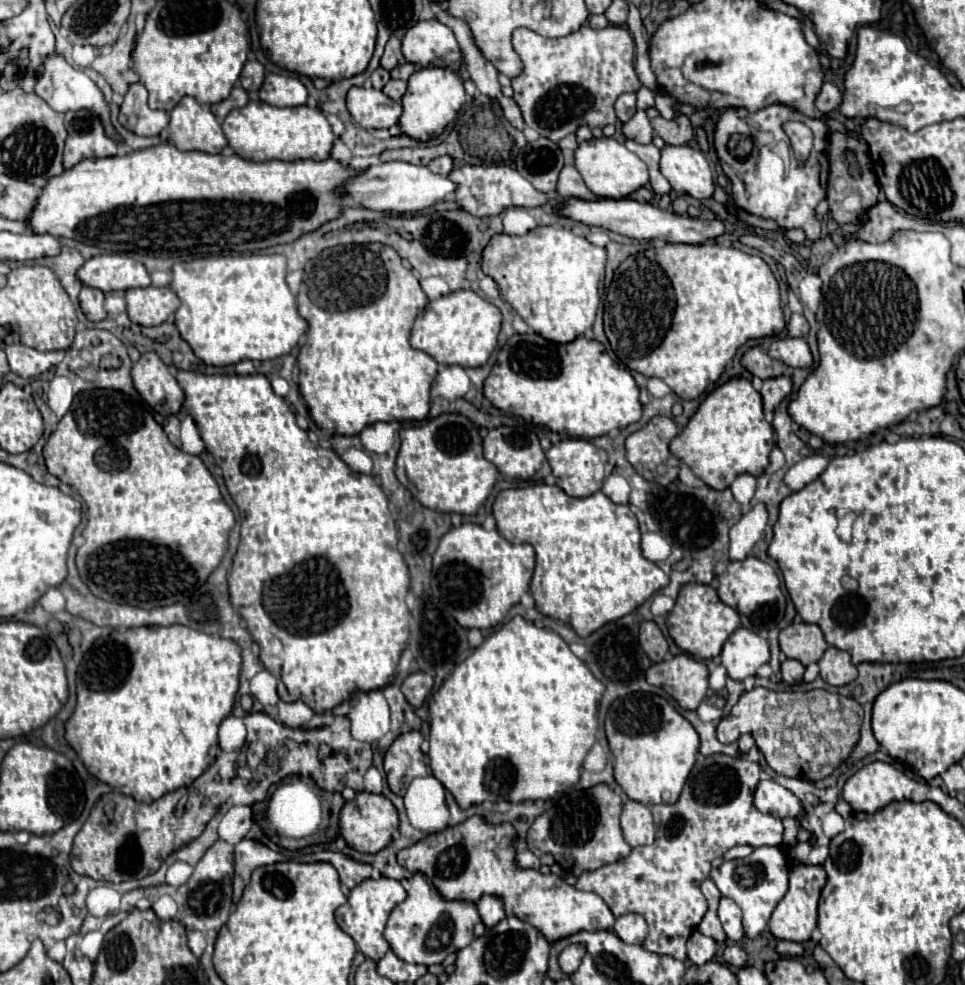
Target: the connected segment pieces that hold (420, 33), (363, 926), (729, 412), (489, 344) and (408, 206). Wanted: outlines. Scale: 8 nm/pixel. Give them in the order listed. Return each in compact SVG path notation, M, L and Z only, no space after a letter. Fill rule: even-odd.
M437 20L417 22L403 38L403 56L407 62L423 66L441 66L457 70L463 62L451 28Z
M381 876L379 880L371 880L371 878L369 878L369 880L363 880L361 884L357 884L357 886L349 892L347 902L337 908L335 920L337 920L339 928L341 928L343 932L347 932L347 934L355 940L357 948L359 948L367 958L379 962L379 960L385 956L385 952L389 950L389 944L387 944L387 940L383 938L385 922L387 922L391 910L393 910L399 902L403 902L405 896L407 896L407 892L403 890L403 886L401 886L397 880L391 880L391 878L385 878L385 876Z
M731 378L717 386L699 404L687 426L671 440L669 448L697 478L717 490L729 488L739 474L761 476L769 464L769 452L773 448L773 428L763 418L761 394L745 378Z
M473 290L449 292L437 300L429 300L427 308L417 316L411 328L411 346L429 354L437 364L459 364L463 368L483 366L497 346L497 334L501 330L501 312L491 302L475 294Z
M385 162L379 166L369 166L357 178L349 180L345 184L345 190L351 200L361 202L369 210L415 214L453 196L457 190L457 184L447 176L437 176L427 166L415 166L407 162Z

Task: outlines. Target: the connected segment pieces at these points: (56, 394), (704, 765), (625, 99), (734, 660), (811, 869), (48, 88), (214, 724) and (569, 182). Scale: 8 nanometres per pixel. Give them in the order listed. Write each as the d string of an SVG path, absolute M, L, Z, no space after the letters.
M55 376L51 382L49 382L49 408L59 416L63 418L65 412L71 408L71 402L73 402L73 388L71 388L71 382L65 378L65 376Z
M697 756L685 788L675 804L653 806L657 836L651 846L633 848L631 854L593 872L583 872L577 890L599 894L613 916L637 912L647 920L649 934L643 948L655 954L687 958L687 940L707 912L707 900L699 884L711 872L711 860L727 854L733 846L777 846L783 842L779 818L761 814L753 806L761 766L743 756Z
M621 94L617 98L617 104L615 104L615 112L617 112L617 118L621 122L627 122L633 118L633 114L637 112L637 106L635 106L635 94Z
M737 628L727 642L723 644L721 664L733 680L745 680L747 676L755 676L755 670L761 664L769 662L769 644L759 634Z
M797 864L789 872L789 890L777 904L777 908L771 914L769 930L777 940L791 940L791 942L807 942L811 938L811 932L817 928L817 904L819 894L825 886L825 870L823 866L807 866Z
M61 54L57 56L51 56L45 60L43 64L43 72L37 80L37 86L35 86L35 94L41 96L53 110L57 112L67 112L67 110L79 110L79 108L89 108L91 112L99 114L103 124L105 124L105 132L107 136L117 136L113 126L109 124L109 108L107 108L107 102L103 100L103 94L101 90L81 72L81 70L75 70Z
M187 626L115 630L91 648L77 672L75 712L65 722L65 740L83 760L85 768L117 792L145 804L193 784L219 754L217 728L233 710L239 690L241 648L233 640L209 636Z
M565 166L561 170L559 176L559 184L557 184L557 192L565 198L581 198L581 200L601 200L599 196L595 196L583 182L581 174L575 170L575 166Z

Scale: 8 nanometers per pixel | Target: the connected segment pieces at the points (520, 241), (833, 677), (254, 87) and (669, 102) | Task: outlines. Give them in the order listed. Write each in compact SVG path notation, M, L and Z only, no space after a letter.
M539 226L525 236L495 234L483 252L481 270L497 282L503 300L513 306L513 310L529 324L533 332L545 340L567 344L589 330L595 322L599 306L599 282L605 274L605 258L605 248L591 244L585 236L577 236L561 226Z
M827 648L823 658L819 660L821 678L831 686L845 686L857 678L857 668L851 662L849 652Z
M257 60L255 62L247 62L245 68L243 68L243 72L241 72L241 86L247 92L255 94L255 92L259 92L261 84L263 84L263 78L265 78L263 66Z
M659 92L657 94L657 104L655 104L655 108L659 110L659 114L663 116L663 118L667 118L667 120L671 120L673 116L675 116L675 112L673 112L673 98L667 94L667 92Z

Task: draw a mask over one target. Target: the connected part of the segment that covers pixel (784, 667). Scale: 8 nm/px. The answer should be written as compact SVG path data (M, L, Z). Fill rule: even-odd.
M787 658L783 664L781 664L781 676L783 676L783 682L787 684L799 684L803 680L803 672L805 672L805 666L793 658Z

